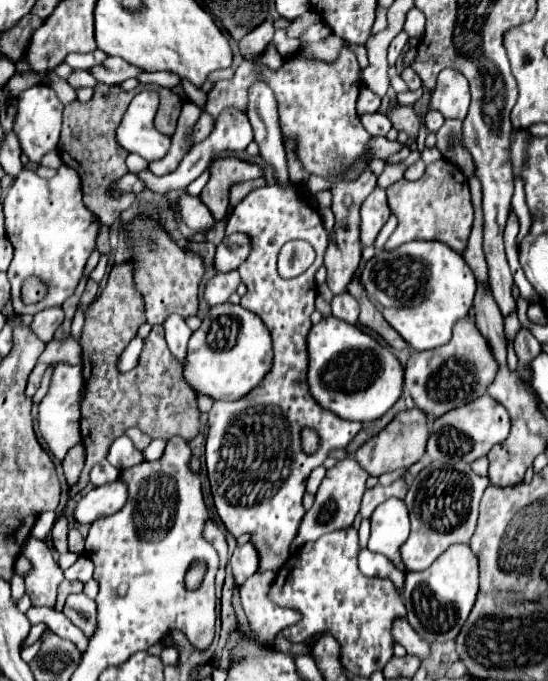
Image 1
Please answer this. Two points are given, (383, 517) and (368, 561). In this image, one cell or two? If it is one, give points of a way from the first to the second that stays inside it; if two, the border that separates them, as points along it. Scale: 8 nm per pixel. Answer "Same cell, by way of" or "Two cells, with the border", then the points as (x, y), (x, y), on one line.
Two cells, with the border (368, 548), (375, 553), (384, 555), (393, 565), (405, 571)

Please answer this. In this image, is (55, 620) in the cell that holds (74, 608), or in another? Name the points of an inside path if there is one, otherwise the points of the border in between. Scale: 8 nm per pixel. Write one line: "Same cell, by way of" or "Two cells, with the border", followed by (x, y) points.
Two cells, with the border (62, 611), (65, 617), (79, 627), (79, 629), (82, 629), (87, 638), (90, 639)

